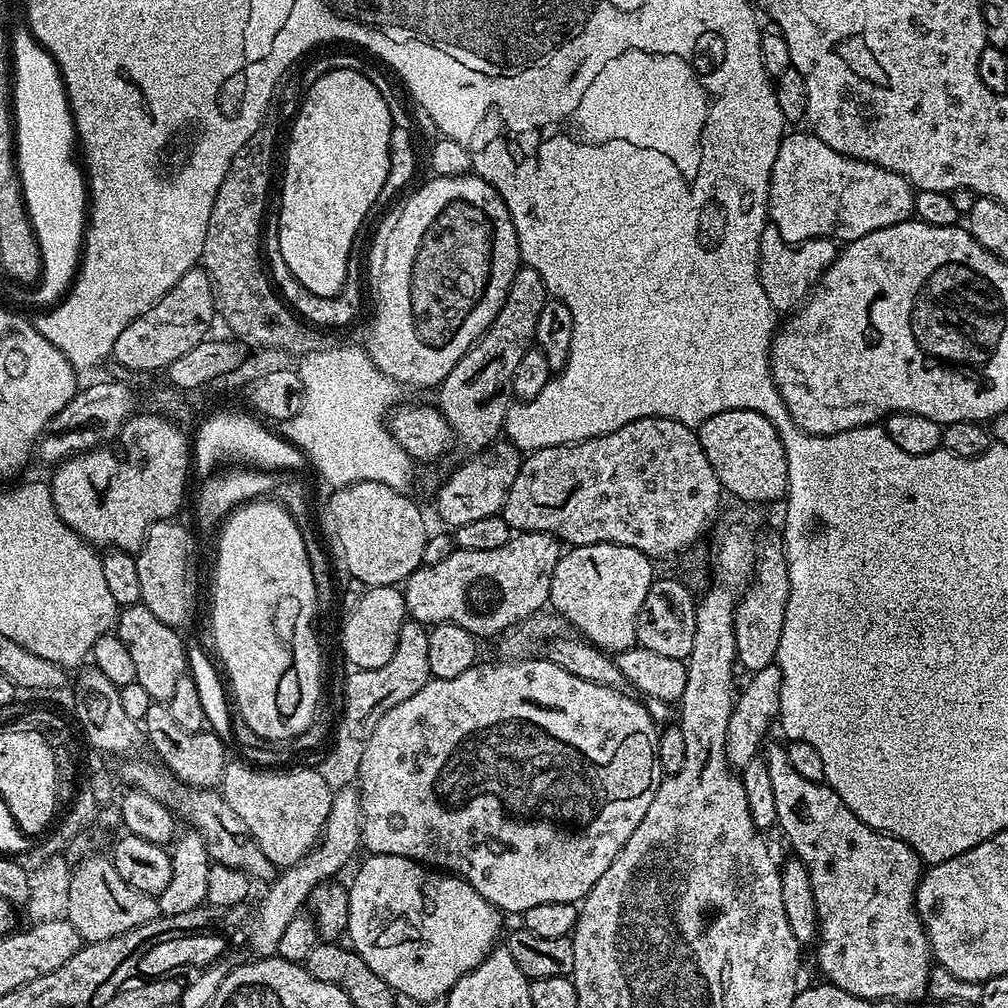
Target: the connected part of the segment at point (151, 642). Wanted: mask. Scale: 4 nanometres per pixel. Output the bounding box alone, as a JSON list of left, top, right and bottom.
[114,603,188,702]

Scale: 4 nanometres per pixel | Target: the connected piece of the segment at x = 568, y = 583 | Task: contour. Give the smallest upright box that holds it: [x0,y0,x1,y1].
[548,544,653,654]

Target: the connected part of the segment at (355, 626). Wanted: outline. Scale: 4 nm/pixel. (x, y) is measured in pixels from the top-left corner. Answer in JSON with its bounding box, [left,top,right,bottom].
[340,587,406,669]

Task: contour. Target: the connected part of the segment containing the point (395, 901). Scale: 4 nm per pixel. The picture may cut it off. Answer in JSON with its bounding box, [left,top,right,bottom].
[348,855,502,1000]

